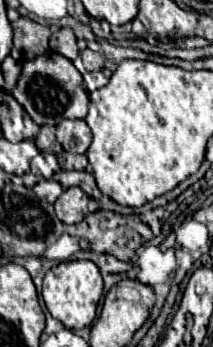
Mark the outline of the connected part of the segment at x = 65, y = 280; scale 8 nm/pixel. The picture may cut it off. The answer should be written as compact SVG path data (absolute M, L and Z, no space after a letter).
M89 260L61 262L59 266L53 266L43 278L43 300L47 310L55 320L59 320L65 328L71 328L71 330L85 328L95 320L101 294L103 294L101 272Z

